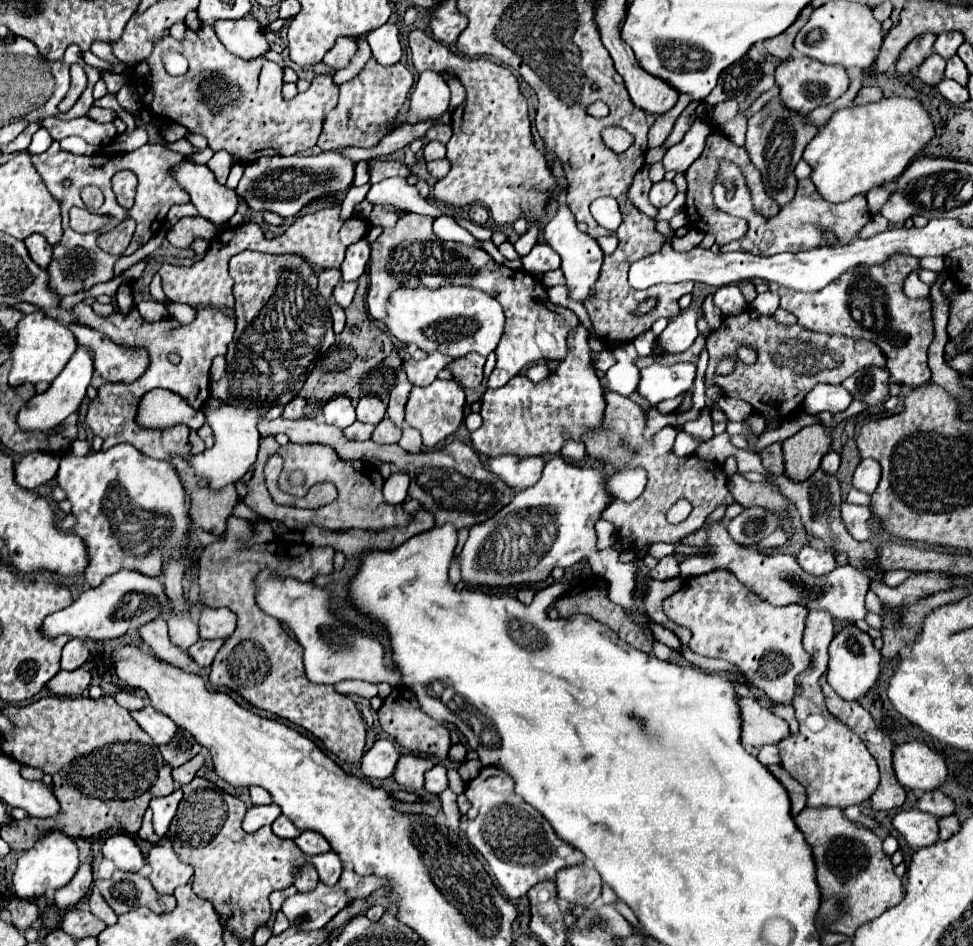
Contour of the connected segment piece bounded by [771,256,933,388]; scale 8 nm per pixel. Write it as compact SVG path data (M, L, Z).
M895 256L879 266L851 268L815 294L795 292L779 284L771 284L771 292L779 294L781 308L795 314L797 322L809 330L825 330L827 334L845 334L849 338L875 342L887 358L885 368L891 378L915 388L931 380L927 350L933 340L933 316L931 300L911 300L903 294L903 280L913 268L919 268L917 258Z

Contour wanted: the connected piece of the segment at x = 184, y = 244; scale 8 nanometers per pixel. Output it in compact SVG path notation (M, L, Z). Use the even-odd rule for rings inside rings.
M197 216L197 218L181 218L167 232L167 240L177 248L189 248L197 236L211 240L215 236L215 226L209 220Z

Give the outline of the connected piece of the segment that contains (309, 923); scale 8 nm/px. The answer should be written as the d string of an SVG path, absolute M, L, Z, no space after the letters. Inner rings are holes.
M319 884L311 892L297 892L287 898L281 906L281 912L287 916L289 924L299 930L319 930L323 928L337 912L345 908L345 894L337 886Z

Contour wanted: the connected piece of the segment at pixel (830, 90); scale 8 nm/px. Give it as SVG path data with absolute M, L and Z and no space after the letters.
M791 58L781 62L775 68L775 82L781 86L781 100L789 110L797 110L799 114L809 114L811 110L819 106L827 106L833 100L837 100L841 94L847 92L849 88L849 76L843 66L827 66L823 62L817 62L813 58Z

